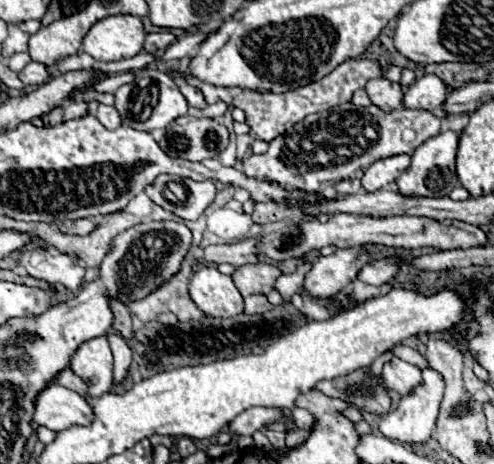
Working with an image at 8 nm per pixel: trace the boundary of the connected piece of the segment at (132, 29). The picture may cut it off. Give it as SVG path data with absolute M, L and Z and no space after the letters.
M109 16L91 26L83 38L83 52L101 62L131 58L143 50L145 30L137 16Z

